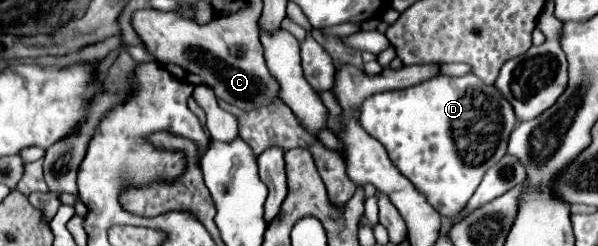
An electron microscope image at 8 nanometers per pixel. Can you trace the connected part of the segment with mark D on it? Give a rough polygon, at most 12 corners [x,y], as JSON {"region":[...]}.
{"region":[[474,73],[370,95],[358,123],[452,217],[518,119]]}

